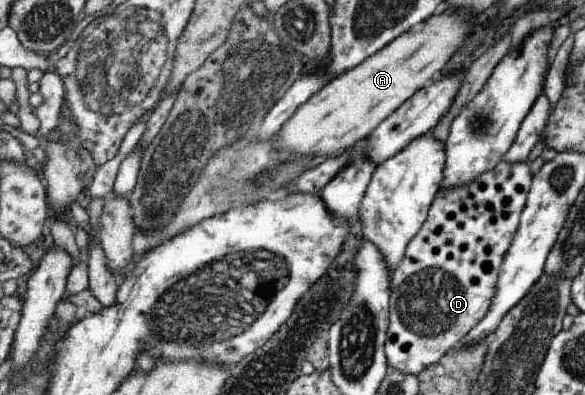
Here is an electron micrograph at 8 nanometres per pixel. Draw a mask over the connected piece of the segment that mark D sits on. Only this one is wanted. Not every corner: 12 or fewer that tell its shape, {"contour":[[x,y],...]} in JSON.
{"contour":[[536,175],[442,187],[392,272],[390,368],[488,316]]}

